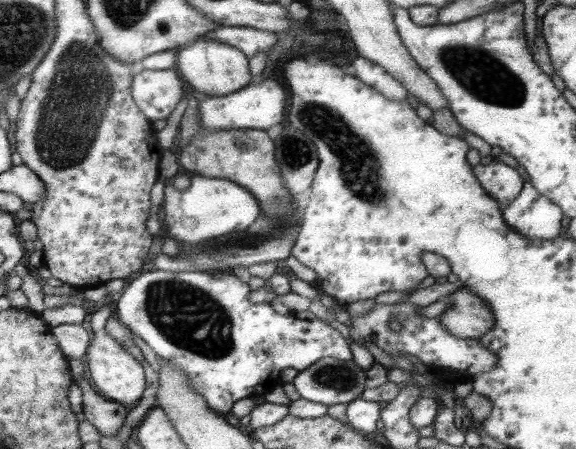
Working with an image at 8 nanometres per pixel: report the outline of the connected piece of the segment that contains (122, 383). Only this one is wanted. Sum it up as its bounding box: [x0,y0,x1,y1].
[82,285,146,404]

